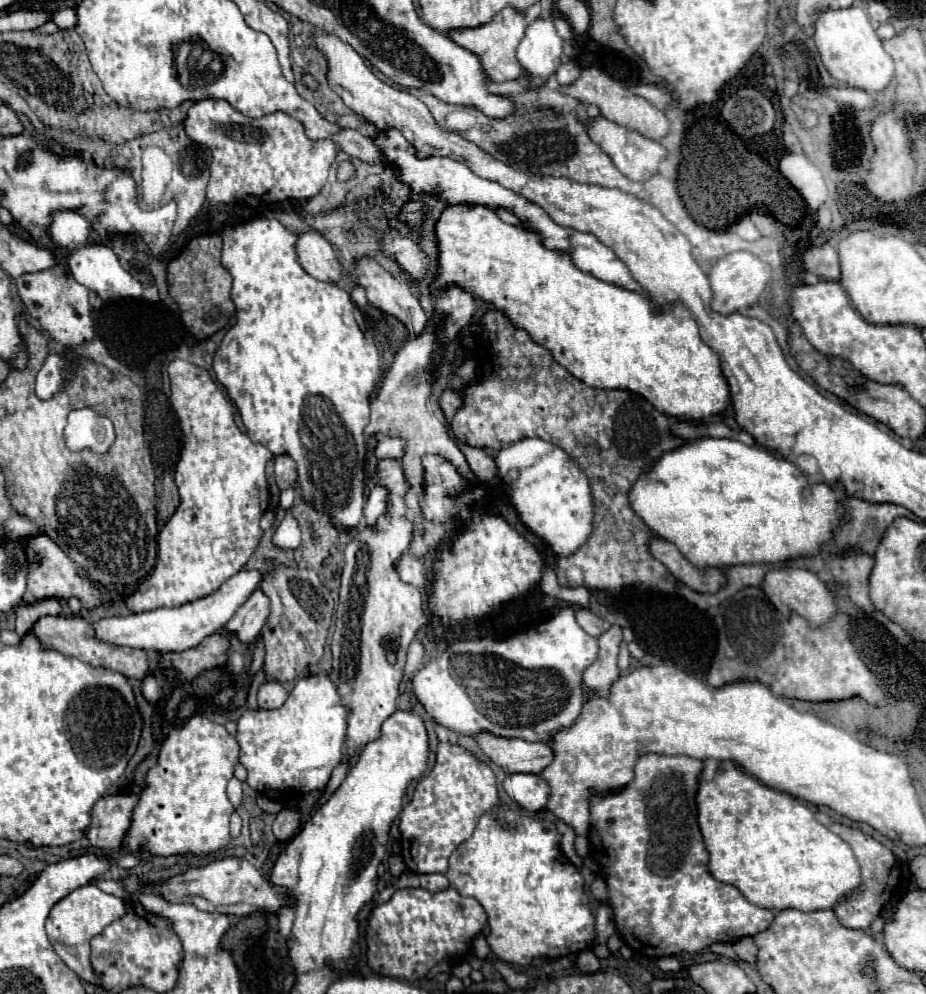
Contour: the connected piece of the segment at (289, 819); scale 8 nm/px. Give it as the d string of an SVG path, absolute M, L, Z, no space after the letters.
M282 808L274 820L274 836L278 842L288 842L300 828L300 814L290 808Z

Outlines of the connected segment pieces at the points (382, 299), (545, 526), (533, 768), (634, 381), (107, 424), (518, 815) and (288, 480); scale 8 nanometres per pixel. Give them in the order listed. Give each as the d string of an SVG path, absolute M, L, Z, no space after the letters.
M362 258L356 262L356 282L368 292L370 304L396 316L410 336L420 336L426 328L426 314L418 298L408 290L402 280L392 278L376 262Z
M524 438L494 454L498 478L508 486L510 504L522 524L542 538L556 556L570 556L592 530L592 494L586 476L576 462L558 446L540 438Z
M492 732L474 736L482 752L508 772L540 774L552 762L552 750L546 742L528 742L522 738L504 738Z
M454 204L454 206L446 206L442 210L442 216L436 220L434 228L436 228L436 246L438 246L438 272L436 272L436 278L432 280L430 286L432 288L460 286L462 290L472 294L472 298L494 304L516 328L526 330L536 344L548 348L552 352L554 360L558 364L562 364L572 376L582 380L584 384L588 384L592 388L620 388L620 390L636 392L636 394L644 396L656 410L660 410L666 416L676 418L676 420L684 420L684 418L688 418L688 420L704 420L704 418L710 418L710 416L718 416L718 410L728 410L730 408L728 384L726 384L726 380L722 376L718 356L702 342L702 338L698 334L698 326L690 318L690 314L686 314L686 308L682 308L678 304L672 304L668 308L660 308L662 310L660 314L654 314L652 312L652 302L646 296L630 292L630 290L622 290L618 286L610 286L610 284L606 284L606 282L602 282L602 280L598 280L598 278L594 278L590 274L584 274L582 270L576 268L576 264L572 262L572 258L566 252L546 248L542 236L536 234L536 232L504 224L488 206L480 206L480 204Z
M74 410L68 416L68 426L64 430L66 446L78 452L90 448L94 452L106 452L114 442L112 422L94 410Z
M500 804L480 818L474 834L450 856L450 868L446 872L450 886L454 886L462 896L472 896L482 904L492 928L488 944L492 952L508 964L528 966L534 958L556 960L594 946L596 920L584 892L584 878L580 876L578 868L564 856L560 842L562 834L552 822L544 822L536 816L526 816L516 806Z
M282 454L282 456L276 456L276 466L274 466L274 478L276 478L276 484L280 490L286 490L290 486L296 484L298 480L298 468L296 468L296 462Z

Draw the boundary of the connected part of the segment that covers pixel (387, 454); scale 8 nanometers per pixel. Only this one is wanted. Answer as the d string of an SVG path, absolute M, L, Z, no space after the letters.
M384 438L376 446L376 458L400 458L404 456L404 442L400 438Z

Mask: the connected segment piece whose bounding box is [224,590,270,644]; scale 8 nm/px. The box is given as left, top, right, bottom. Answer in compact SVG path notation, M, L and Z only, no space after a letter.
M256 590L248 598L248 602L242 608L238 608L234 618L224 626L224 630L228 634L236 634L240 642L250 644L256 638L256 634L262 630L270 612L268 608L270 608L270 600L262 594L262 590Z

